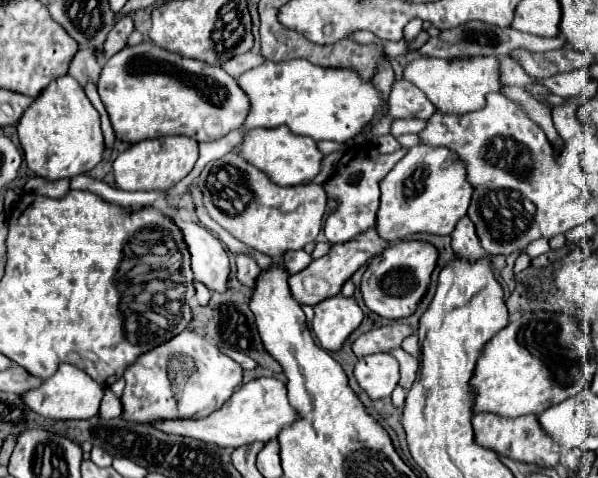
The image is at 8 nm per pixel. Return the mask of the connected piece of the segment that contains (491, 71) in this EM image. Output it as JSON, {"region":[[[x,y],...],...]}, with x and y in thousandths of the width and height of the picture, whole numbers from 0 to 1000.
{"region":[[[696,119],[676,144],[676,169],[696,178],[736,236],[773,241],[809,224],[809,199],[816,190],[836,190],[833,169],[833,123],[829,119],[789,119],[789,123],[732,123],[732,119]]]}

